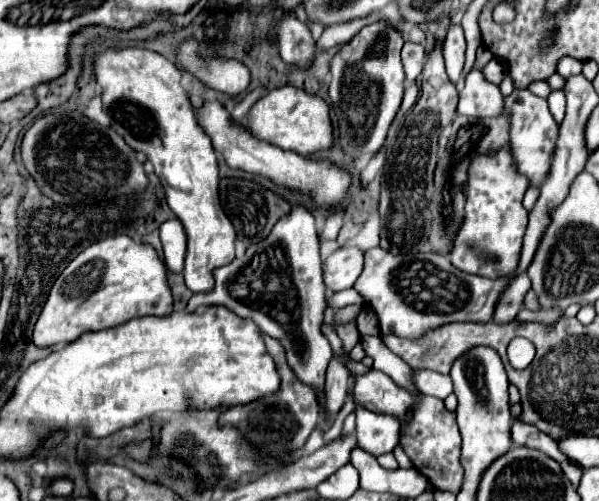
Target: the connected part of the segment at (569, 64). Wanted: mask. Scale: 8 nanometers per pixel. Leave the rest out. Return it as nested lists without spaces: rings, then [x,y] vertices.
[[[565,55],[565,57],[559,61],[559,65],[557,65],[557,73],[567,79],[567,77],[571,77],[571,75],[575,75],[575,73],[581,73],[581,67],[583,67],[583,63],[577,63],[575,59],[571,59],[569,55]]]

